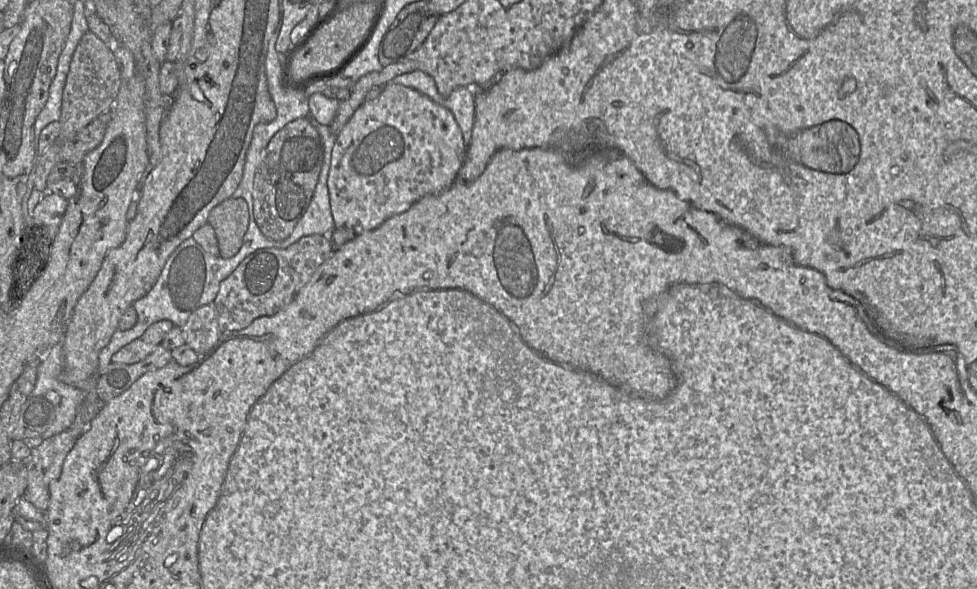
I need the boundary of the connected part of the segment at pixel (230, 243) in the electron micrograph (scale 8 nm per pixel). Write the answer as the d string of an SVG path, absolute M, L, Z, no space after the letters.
M235 197L224 200L210 211L208 223L217 236L220 256L233 257L240 250L249 225L246 200Z

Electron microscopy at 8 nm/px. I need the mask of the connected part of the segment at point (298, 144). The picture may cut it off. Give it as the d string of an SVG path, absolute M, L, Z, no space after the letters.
M309 117L289 122L270 139L257 164L253 188L255 220L267 238L282 241L292 233L311 202L323 158L321 135Z

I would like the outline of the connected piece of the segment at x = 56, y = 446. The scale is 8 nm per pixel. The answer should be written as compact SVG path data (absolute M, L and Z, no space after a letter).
M66 430L31 449L30 457L25 462L27 487L23 497L40 511L46 512L50 499L49 485L59 478L64 460L77 438Z

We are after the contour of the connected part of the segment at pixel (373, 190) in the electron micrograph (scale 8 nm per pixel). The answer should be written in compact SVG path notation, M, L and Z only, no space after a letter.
M387 82L378 98L364 101L355 111L333 147L327 183L335 228L350 227L357 236L405 212L422 197L447 190L456 180L465 153L462 131L450 110L417 90Z

